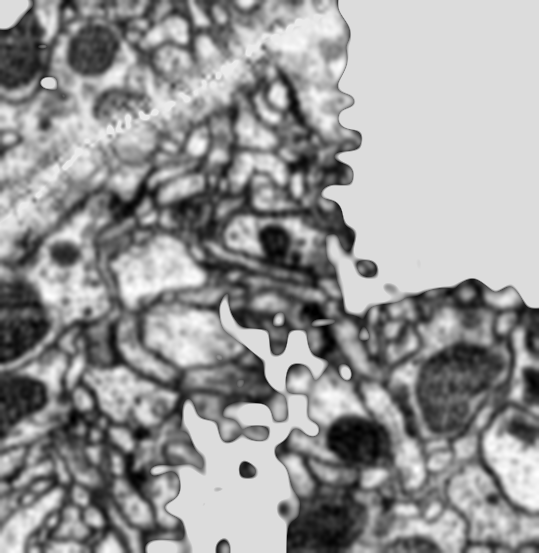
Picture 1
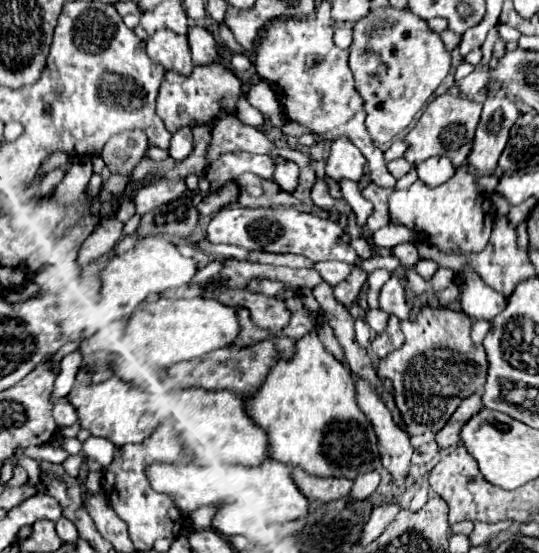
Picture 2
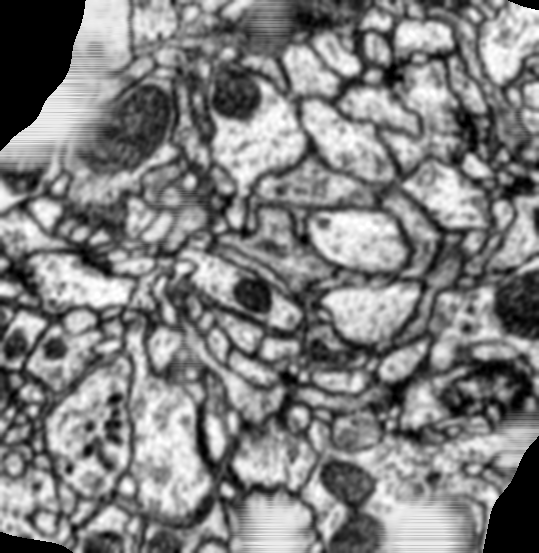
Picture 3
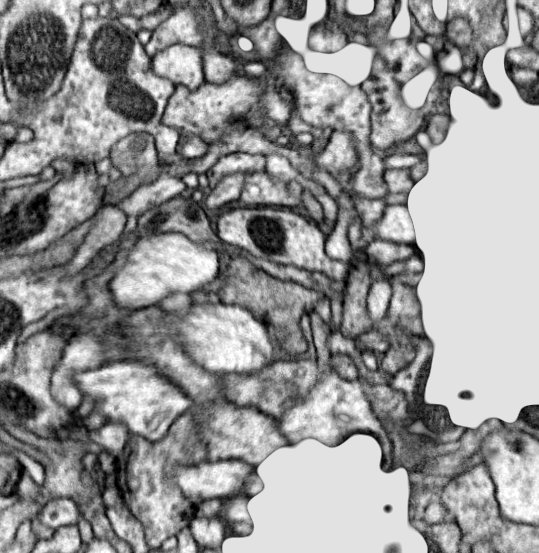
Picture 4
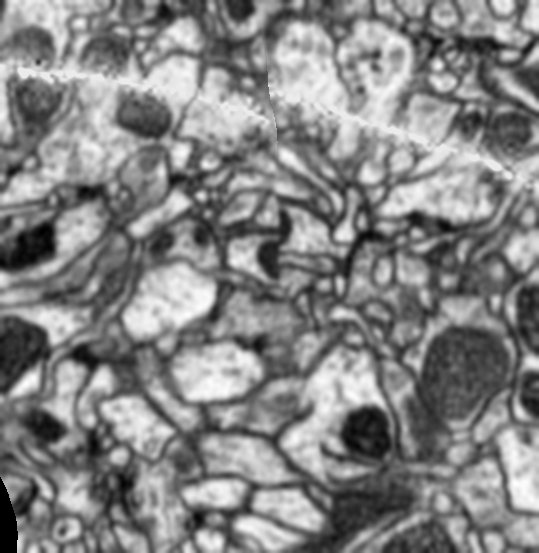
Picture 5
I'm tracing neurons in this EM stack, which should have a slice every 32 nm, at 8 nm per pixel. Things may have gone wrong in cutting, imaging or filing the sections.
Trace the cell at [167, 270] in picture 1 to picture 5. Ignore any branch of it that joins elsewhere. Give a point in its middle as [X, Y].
[167, 300]

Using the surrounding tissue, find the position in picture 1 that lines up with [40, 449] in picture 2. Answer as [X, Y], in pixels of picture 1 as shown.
[63, 433]

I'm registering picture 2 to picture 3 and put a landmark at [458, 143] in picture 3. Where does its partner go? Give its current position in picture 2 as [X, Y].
[116, 467]

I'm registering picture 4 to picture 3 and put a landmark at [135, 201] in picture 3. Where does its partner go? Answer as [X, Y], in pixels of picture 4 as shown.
[411, 328]

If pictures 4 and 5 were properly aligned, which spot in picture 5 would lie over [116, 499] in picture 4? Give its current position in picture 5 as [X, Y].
[121, 514]

